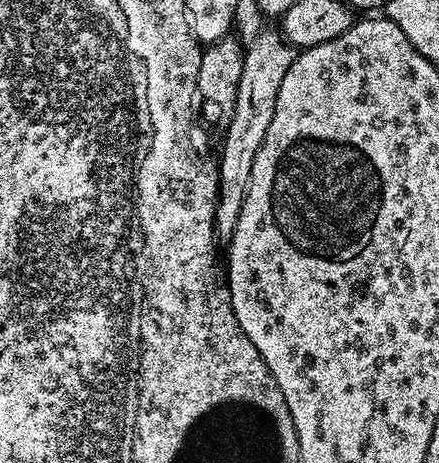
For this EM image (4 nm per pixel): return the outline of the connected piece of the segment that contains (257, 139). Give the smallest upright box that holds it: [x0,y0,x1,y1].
[214,29,296,241]

